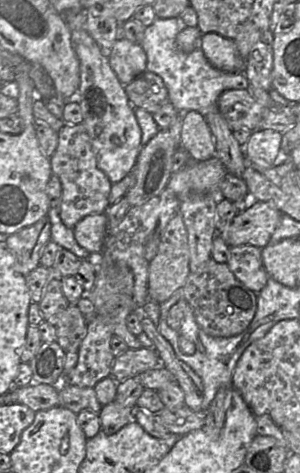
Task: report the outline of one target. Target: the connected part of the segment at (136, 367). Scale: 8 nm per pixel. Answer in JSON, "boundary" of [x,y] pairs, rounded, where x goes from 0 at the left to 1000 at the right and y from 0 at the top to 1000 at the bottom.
{"boundary":[[[427,736],[420,742],[383,755],[370,795],[390,808],[403,808],[423,799],[447,797],[530,774],[543,772],[537,770],[530,748],[513,736]]]}

